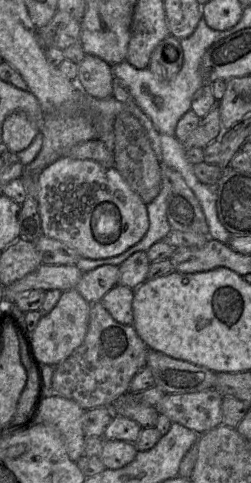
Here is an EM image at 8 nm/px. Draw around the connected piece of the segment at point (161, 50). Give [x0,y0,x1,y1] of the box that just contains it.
[147,35,182,82]

